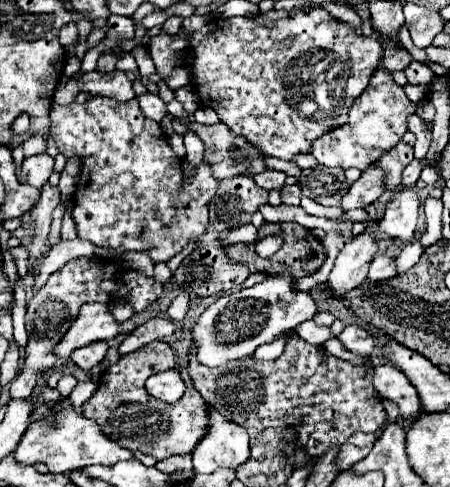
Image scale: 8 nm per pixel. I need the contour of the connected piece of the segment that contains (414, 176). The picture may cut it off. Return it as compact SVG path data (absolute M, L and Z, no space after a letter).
M414 159L402 173L402 187L412 187L418 181L418 177L420 173L416 173L416 159Z

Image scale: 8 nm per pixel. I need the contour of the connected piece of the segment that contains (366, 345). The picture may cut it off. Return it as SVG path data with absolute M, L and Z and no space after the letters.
M358 325L344 327L344 331L338 335L338 339L354 355L370 355L370 351L374 349L374 339L370 337L370 333L366 333Z

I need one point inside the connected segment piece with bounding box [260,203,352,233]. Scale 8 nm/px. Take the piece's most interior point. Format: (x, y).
(281, 213)

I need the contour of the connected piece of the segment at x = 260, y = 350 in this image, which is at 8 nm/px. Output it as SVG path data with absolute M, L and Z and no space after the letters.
M283 336L278 337L268 344L259 346L252 355L255 360L274 360L284 351L286 339Z

